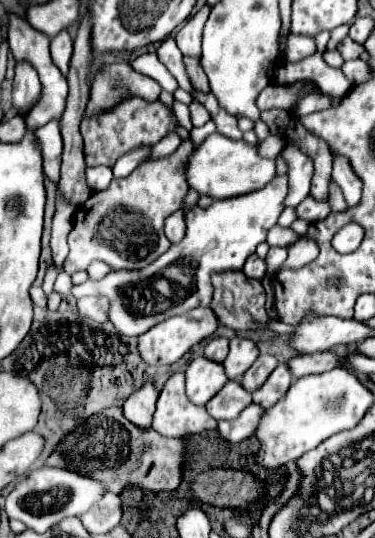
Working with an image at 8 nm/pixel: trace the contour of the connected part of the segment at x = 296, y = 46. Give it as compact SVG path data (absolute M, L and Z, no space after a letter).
M289 33L289 41L287 41L287 53L285 59L289 63L297 63L309 55L313 55L315 49L315 39L313 37L299 37L295 33Z

